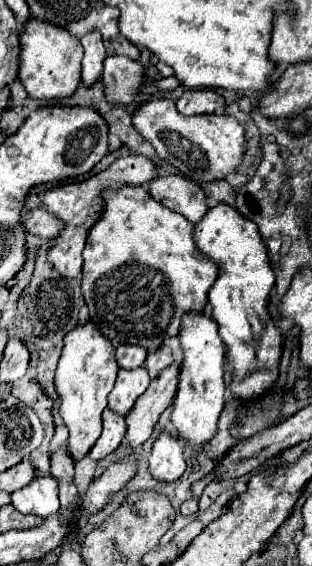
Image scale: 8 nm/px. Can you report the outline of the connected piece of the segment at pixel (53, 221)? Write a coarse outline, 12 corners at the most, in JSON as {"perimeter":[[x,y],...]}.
{"perimeter":[[44,207],[28,213],[24,229],[32,235],[54,239],[60,219]]}

